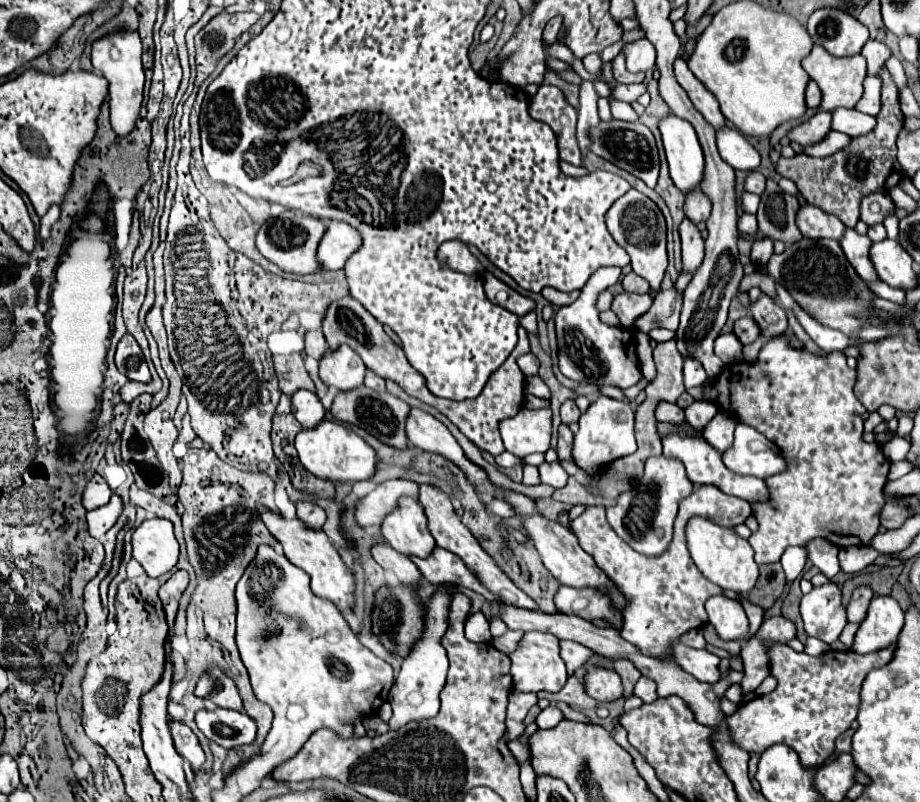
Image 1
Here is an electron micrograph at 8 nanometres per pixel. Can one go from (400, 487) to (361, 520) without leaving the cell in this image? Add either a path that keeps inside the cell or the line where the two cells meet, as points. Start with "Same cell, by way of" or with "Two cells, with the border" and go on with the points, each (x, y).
Same cell, by way of (377, 497)

